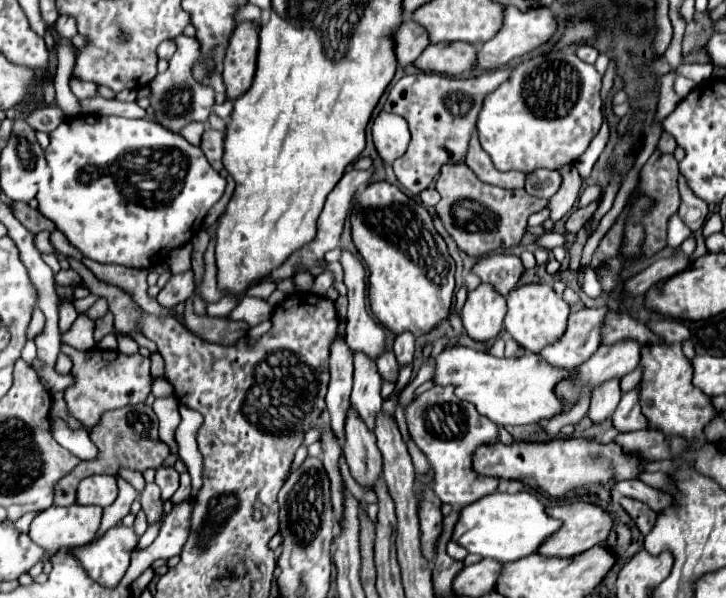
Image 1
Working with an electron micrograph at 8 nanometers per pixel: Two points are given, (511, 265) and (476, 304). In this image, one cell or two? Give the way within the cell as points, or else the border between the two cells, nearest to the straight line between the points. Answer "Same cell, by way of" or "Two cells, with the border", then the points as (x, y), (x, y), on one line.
Two cells, with the border (482, 283), (490, 284), (490, 287), (493, 287), (494, 291), (497, 291), (499, 292), (499, 294), (501, 294), (501, 296), (506, 297)

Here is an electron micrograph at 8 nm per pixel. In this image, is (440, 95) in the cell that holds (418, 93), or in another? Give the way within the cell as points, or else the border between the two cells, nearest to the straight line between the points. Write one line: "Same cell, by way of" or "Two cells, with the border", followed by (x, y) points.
Same cell, by way of (429, 86)

